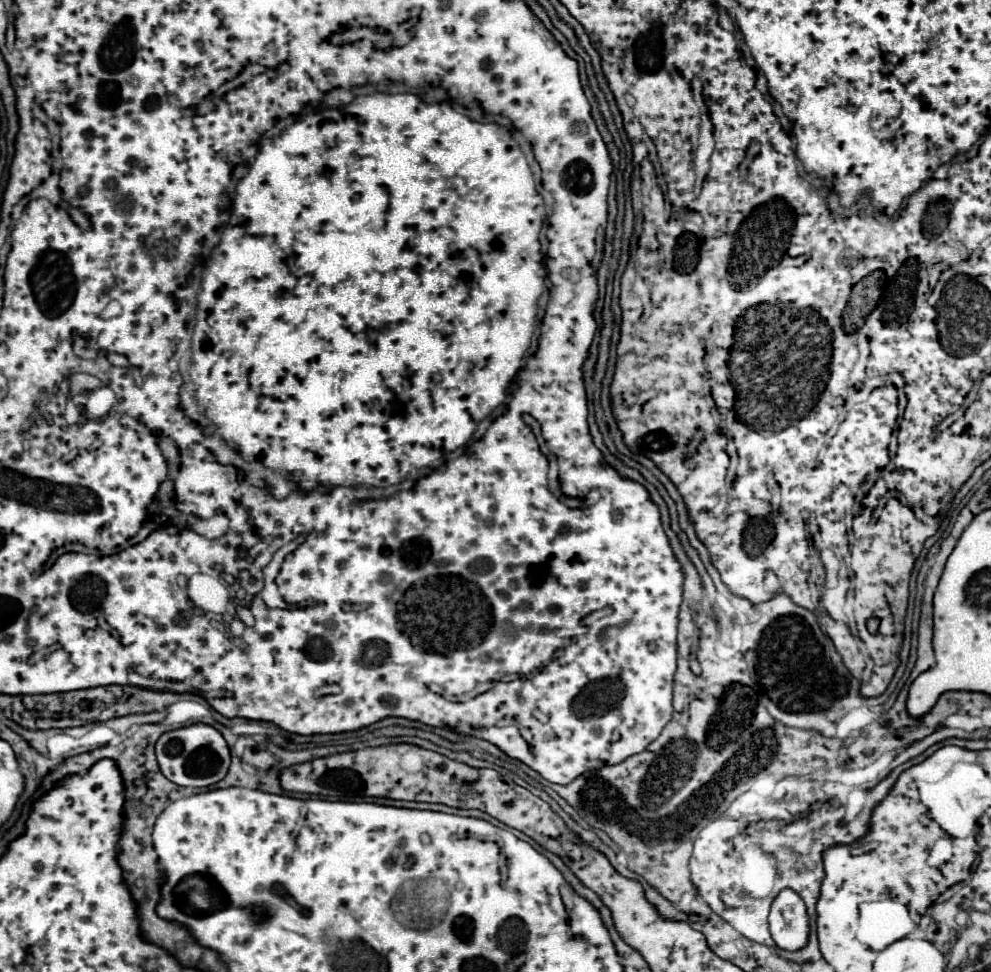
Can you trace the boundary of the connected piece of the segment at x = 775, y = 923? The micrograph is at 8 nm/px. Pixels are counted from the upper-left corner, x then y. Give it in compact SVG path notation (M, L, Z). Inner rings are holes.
M781 889L771 903L769 929L777 947L797 951L807 945L809 917L803 899L793 889Z

